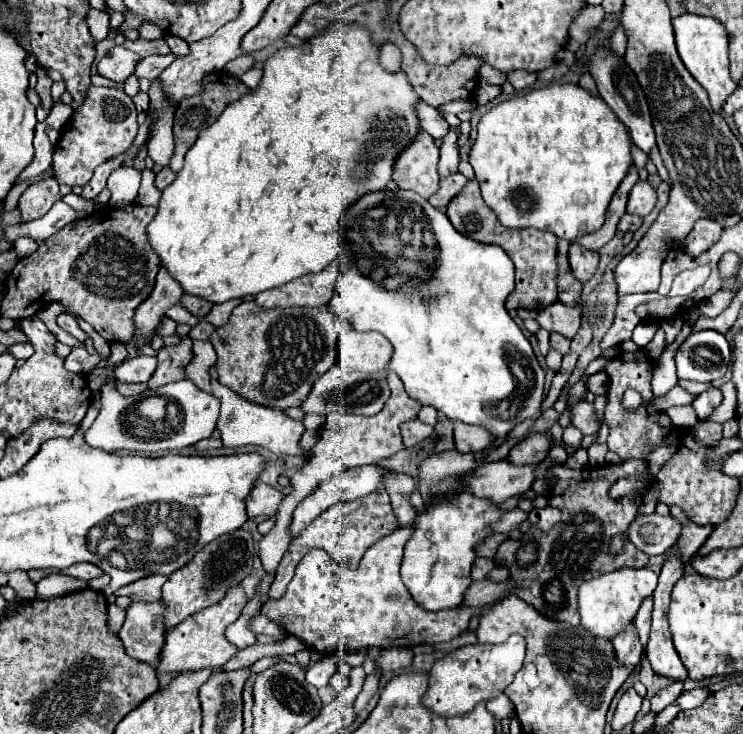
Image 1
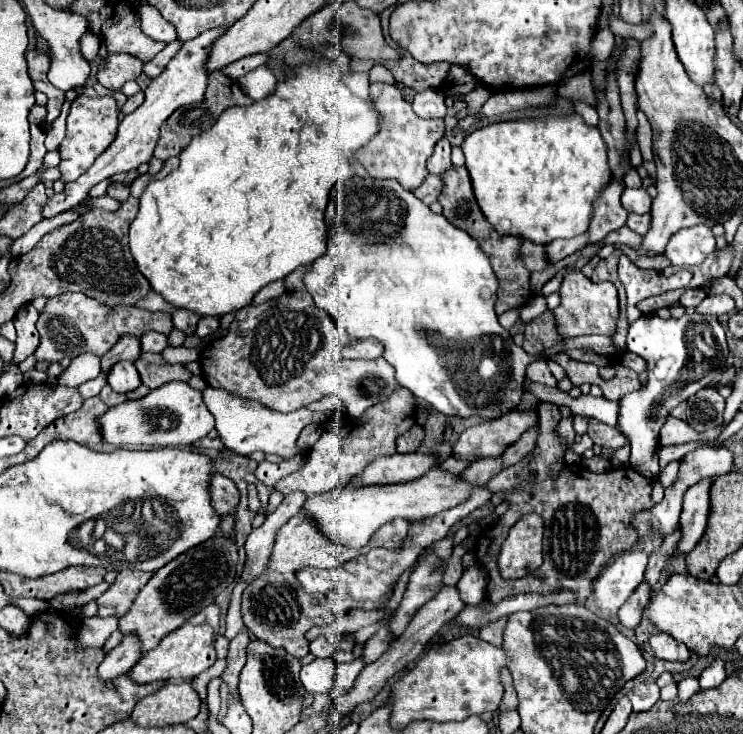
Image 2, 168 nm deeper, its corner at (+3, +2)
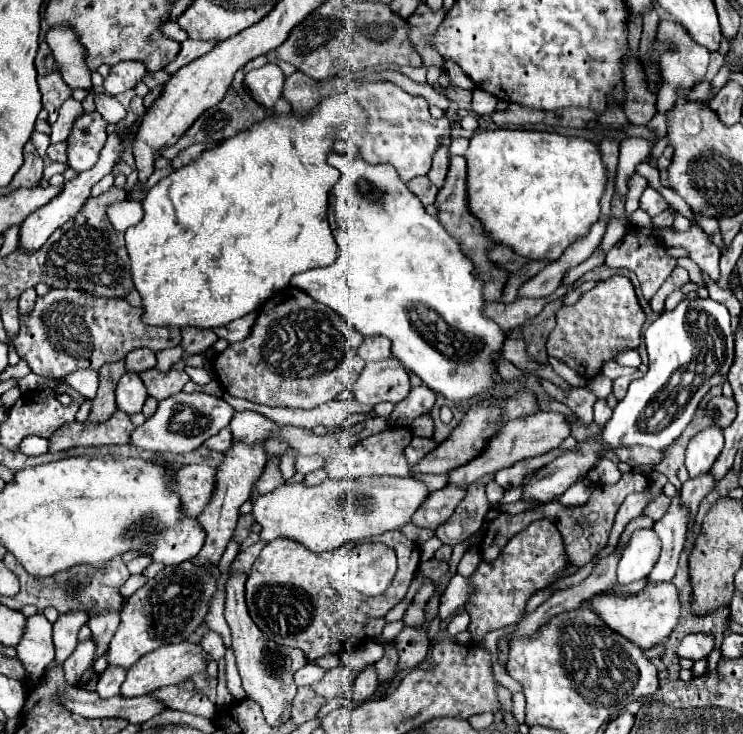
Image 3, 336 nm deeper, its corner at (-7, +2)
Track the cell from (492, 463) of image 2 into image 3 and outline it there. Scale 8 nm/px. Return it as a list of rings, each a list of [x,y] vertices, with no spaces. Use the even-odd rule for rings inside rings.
[[[446,486],[434,494],[430,494],[422,506],[416,510],[412,522],[420,528],[436,530],[440,524],[444,524],[456,510],[458,502],[464,498],[466,490],[456,486]]]

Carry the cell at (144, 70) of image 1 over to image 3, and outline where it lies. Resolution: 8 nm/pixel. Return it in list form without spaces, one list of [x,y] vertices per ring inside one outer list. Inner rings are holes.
[[[186,40],[186,42],[182,42],[182,44],[180,44],[182,48],[180,48],[178,58],[176,58],[174,62],[170,62],[170,66],[166,66],[166,72],[168,72],[168,74],[178,72],[182,66],[186,66],[186,64],[190,64],[192,60],[196,60],[196,58],[204,56],[206,52],[210,52],[216,44],[218,44],[218,42],[212,42],[212,40],[208,40],[208,42],[202,42],[202,40]]]

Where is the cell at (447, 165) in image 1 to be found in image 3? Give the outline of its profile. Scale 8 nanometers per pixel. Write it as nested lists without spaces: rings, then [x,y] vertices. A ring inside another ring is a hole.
[[[438,148],[432,158],[432,168],[428,172],[430,182],[440,188],[446,178],[446,170],[448,170],[448,148]]]

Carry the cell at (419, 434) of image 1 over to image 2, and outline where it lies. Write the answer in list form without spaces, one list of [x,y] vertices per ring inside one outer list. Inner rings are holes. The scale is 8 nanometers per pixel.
[[[414,424],[410,430],[406,430],[400,438],[398,438],[398,452],[414,452],[418,446],[420,446],[420,442],[422,442],[422,438],[424,438],[424,428],[422,426],[418,426],[418,424]]]

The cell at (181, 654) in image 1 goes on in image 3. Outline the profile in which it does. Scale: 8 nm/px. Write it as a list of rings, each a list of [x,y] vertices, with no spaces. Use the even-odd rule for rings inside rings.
[[[180,642],[180,644],[174,644],[174,646],[162,646],[158,650],[144,654],[138,662],[134,662],[134,666],[128,668],[126,680],[120,686],[120,696],[134,698],[134,696],[150,694],[150,692],[164,688],[164,686],[170,686],[170,684],[180,684],[180,682],[188,680],[192,674],[204,672],[206,662],[208,662],[208,654],[198,644]]]

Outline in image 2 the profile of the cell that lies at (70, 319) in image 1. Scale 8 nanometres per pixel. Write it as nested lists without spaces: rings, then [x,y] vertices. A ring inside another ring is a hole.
[[[62,294],[56,298],[50,298],[44,312],[40,314],[36,328],[40,332],[40,346],[36,350],[38,360],[48,360],[48,362],[60,362],[66,356],[78,356],[84,352],[96,352],[104,356],[122,334],[132,334],[132,336],[142,336],[148,330],[164,332],[168,334],[172,330],[172,318],[168,326],[168,314],[156,314],[148,312],[136,306],[128,308],[114,308],[108,310],[100,302],[84,296],[84,294]]]

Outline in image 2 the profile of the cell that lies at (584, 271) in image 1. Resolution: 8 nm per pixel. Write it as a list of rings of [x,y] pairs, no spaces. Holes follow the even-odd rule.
[[[568,266],[562,278],[560,286],[560,306],[554,310],[558,332],[564,338],[574,336],[586,336],[586,334],[602,334],[612,336],[616,330],[616,318],[618,318],[618,294],[614,284],[610,282],[598,282],[594,284],[590,278],[582,274],[580,268]]]

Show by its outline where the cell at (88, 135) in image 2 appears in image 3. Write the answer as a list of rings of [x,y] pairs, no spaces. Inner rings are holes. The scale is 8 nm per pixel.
[[[98,112],[82,114],[68,136],[68,166],[76,172],[90,170],[108,138],[106,122]]]

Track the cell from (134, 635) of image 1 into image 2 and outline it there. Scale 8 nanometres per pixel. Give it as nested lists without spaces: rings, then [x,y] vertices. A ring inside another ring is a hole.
[[[124,634],[122,642],[114,650],[110,650],[104,662],[98,666],[98,674],[104,680],[112,680],[120,674],[130,672],[140,656],[142,656],[140,638],[136,634]]]

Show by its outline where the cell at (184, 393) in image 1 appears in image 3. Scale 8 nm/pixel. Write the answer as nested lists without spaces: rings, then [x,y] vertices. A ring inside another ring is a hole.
[[[178,392],[158,404],[156,414],[146,420],[142,426],[138,426],[132,434],[132,444],[142,450],[152,452],[190,452],[198,448],[204,440],[218,434],[222,428],[226,428],[234,416],[234,408],[224,402],[222,398],[208,396],[202,392],[186,394]],[[170,416],[172,416],[172,432],[170,432]]]

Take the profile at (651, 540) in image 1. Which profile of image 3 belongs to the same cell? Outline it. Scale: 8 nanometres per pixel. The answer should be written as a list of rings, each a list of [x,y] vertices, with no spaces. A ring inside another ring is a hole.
[[[708,426],[694,438],[690,438],[686,448],[686,468],[690,476],[708,472],[718,454],[722,452],[722,446],[724,446],[724,436],[722,428],[718,426]]]

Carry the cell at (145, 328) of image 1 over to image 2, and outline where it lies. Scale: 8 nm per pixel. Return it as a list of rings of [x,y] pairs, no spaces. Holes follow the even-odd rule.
[[[124,334],[120,338],[120,342],[116,342],[116,346],[102,356],[102,370],[110,370],[116,362],[120,360],[138,360],[138,356],[142,354],[142,346],[140,346],[140,338]]]

